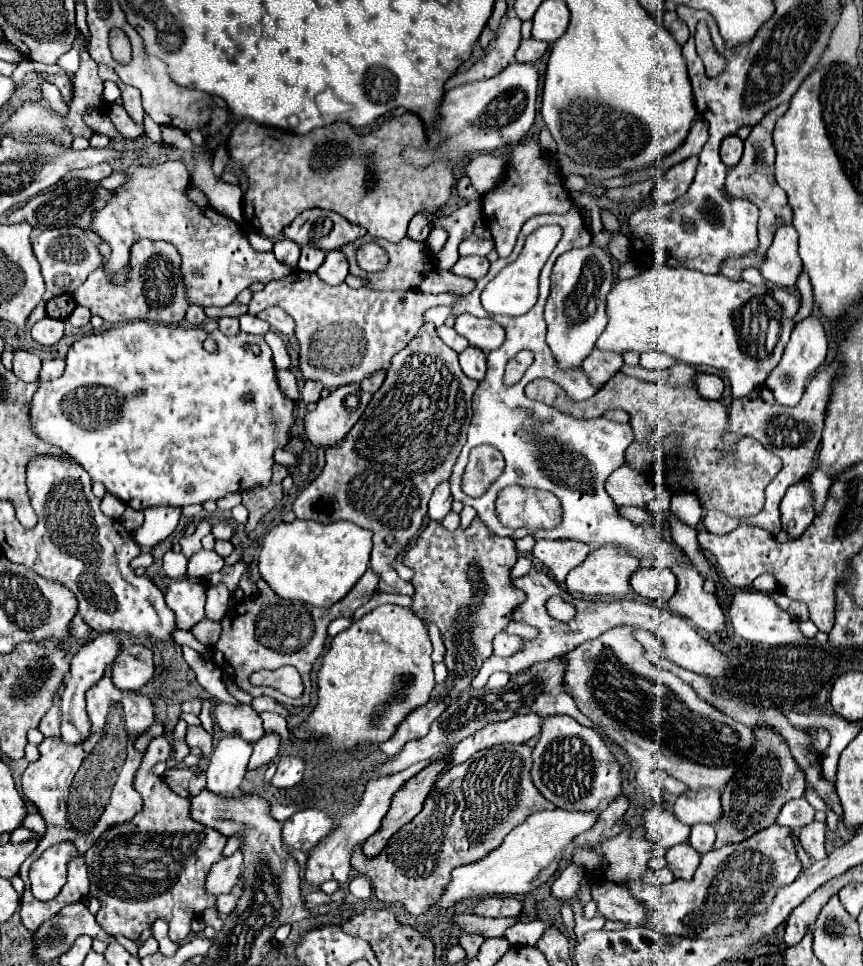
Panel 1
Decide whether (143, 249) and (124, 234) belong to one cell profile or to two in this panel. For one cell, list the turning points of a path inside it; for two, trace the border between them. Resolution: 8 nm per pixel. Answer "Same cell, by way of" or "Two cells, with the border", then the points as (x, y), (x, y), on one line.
Two cells, with the border (122, 283), (127, 280), (131, 247), (138, 240), (165, 240), (166, 242), (171, 242), (180, 253), (181, 263)

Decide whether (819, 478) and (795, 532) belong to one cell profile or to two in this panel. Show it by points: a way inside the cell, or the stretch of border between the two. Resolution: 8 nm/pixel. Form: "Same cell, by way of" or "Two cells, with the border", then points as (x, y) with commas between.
Two cells, with the border (809, 478), (814, 495), (815, 513), (817, 513)

